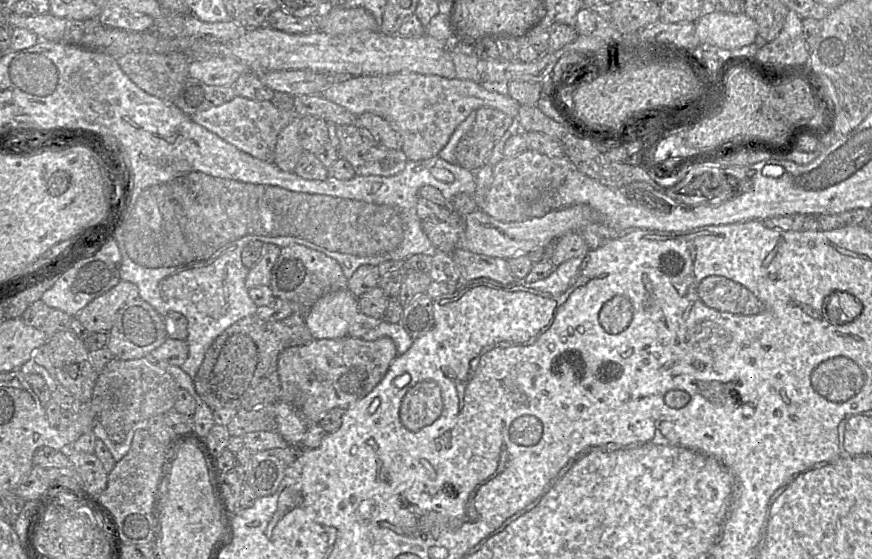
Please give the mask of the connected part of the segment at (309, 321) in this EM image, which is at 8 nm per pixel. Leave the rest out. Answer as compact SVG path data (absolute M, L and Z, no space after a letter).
M341 289L317 300L304 319L314 339L336 339L347 336L349 326L358 313L358 298L350 290Z

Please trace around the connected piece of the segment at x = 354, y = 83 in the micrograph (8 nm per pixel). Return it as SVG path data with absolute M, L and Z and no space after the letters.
M412 72L351 77L332 84L322 92L322 96L355 116L371 113L391 123L402 137L402 151L412 161L437 156L472 111L491 107L516 117L520 108L520 104L508 94L488 91L475 81Z

